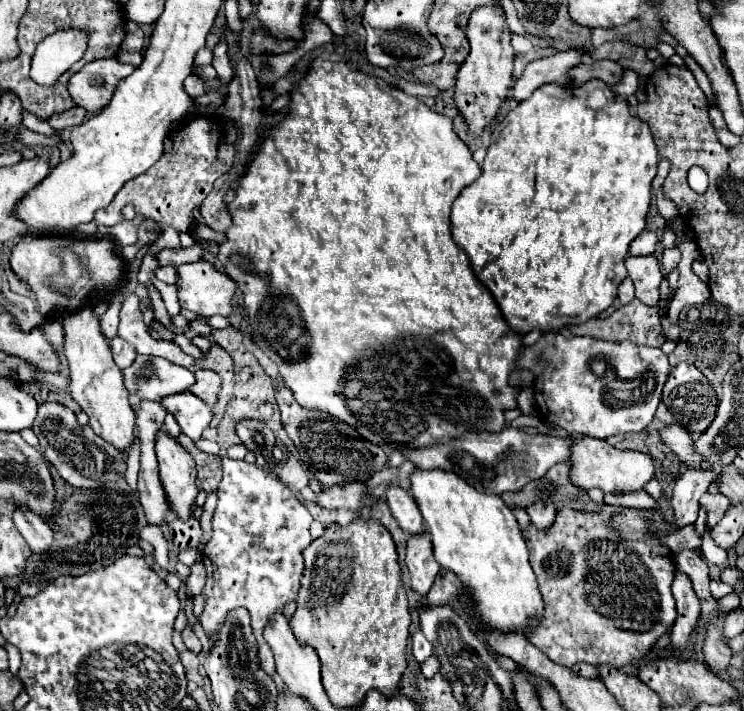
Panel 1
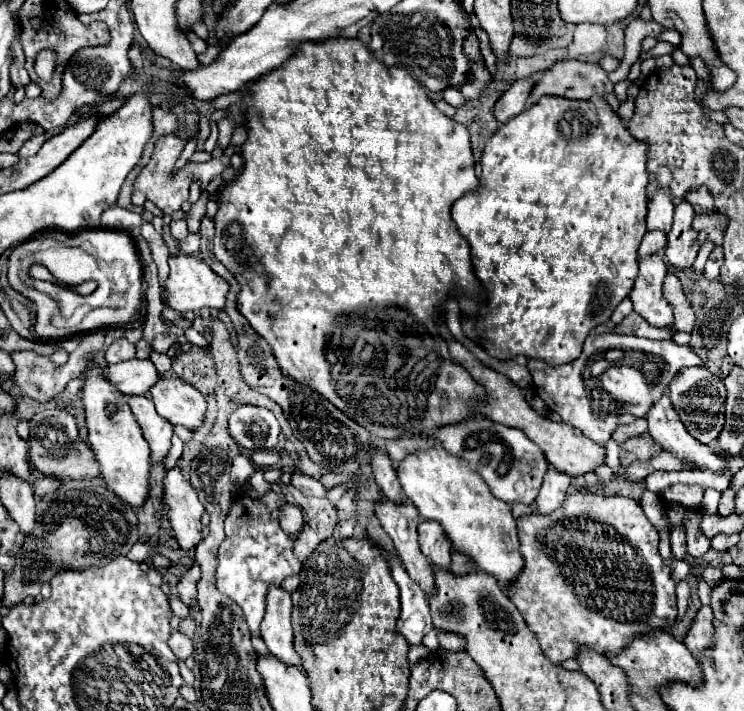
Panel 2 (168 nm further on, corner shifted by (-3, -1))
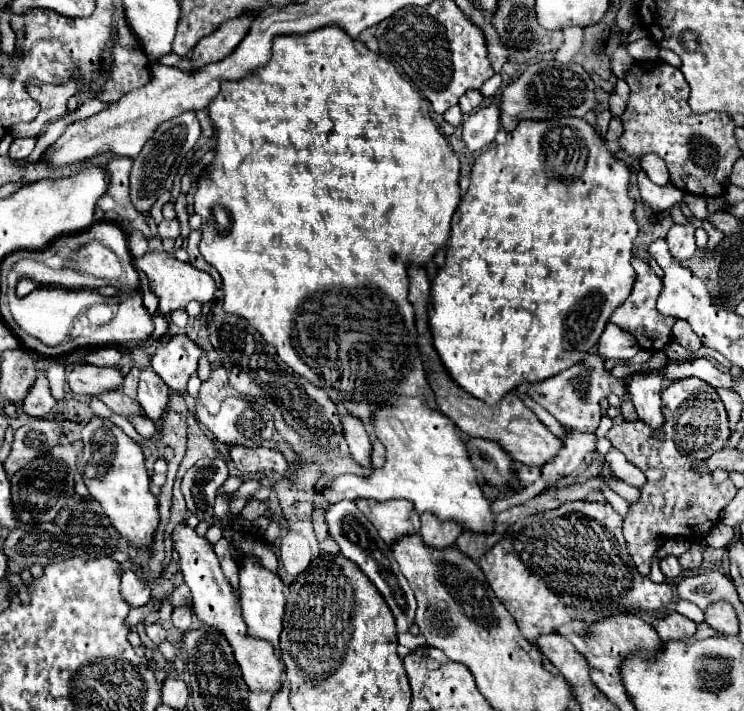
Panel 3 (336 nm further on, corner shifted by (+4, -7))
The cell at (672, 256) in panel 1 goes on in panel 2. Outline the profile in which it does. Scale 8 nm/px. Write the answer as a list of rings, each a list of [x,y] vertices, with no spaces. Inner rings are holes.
[[[686,201],[676,205],[674,225],[668,235],[668,245],[664,249],[664,257],[672,267],[684,269],[692,267],[698,253],[698,233],[692,229],[694,207]]]

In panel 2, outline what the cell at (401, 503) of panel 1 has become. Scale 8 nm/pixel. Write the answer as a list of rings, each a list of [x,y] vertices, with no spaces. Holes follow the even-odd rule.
[[[376,451],[372,455],[372,467],[374,467],[374,479],[376,479],[378,487],[382,489],[382,493],[396,503],[404,501],[406,497],[400,489],[400,483],[398,483],[398,477],[396,477],[396,471],[392,467],[390,457],[384,455],[382,451]]]

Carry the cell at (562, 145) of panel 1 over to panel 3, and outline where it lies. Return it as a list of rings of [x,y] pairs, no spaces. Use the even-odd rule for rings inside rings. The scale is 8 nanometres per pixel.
[[[559,117],[549,121],[521,121],[513,133],[507,133],[503,145],[493,145],[483,151],[471,169],[471,183],[463,195],[457,211],[451,219],[451,239],[445,265],[437,271],[431,283],[431,309],[429,327],[433,331],[433,347],[445,363],[449,377],[473,397],[493,405],[499,403],[507,393],[515,391],[523,383],[541,383],[551,375],[581,363],[585,355],[597,345],[611,313],[629,297],[635,283],[635,271],[631,267],[631,247],[637,237],[637,223],[633,219],[633,199],[629,197],[629,177],[631,171],[625,163],[613,159],[605,141],[597,131],[583,119]]]

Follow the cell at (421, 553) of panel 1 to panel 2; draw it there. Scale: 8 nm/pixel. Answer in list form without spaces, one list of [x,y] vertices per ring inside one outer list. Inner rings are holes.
[[[422,521],[418,525],[418,543],[424,557],[430,559],[430,565],[436,569],[450,567],[450,543],[444,537],[444,531],[434,521]]]

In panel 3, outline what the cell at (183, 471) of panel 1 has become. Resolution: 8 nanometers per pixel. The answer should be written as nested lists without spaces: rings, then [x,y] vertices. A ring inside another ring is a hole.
[[[185,523],[175,527],[173,541],[175,541],[175,549],[179,553],[179,565],[181,565],[183,579],[191,589],[195,615],[199,617],[199,621],[203,625],[209,625],[209,627],[213,627],[225,635],[225,639],[233,647],[233,655],[237,657],[237,663],[241,667],[241,675],[243,675],[243,681],[247,683],[247,687],[251,691],[267,691],[267,693],[275,695],[281,687],[283,665],[275,657],[271,643],[265,643],[263,639],[253,639],[247,633],[247,627],[245,627],[241,611],[239,611],[239,597],[233,591],[227,577],[223,575],[221,565],[219,565],[219,557],[215,555],[211,543],[205,537],[197,535]]]

